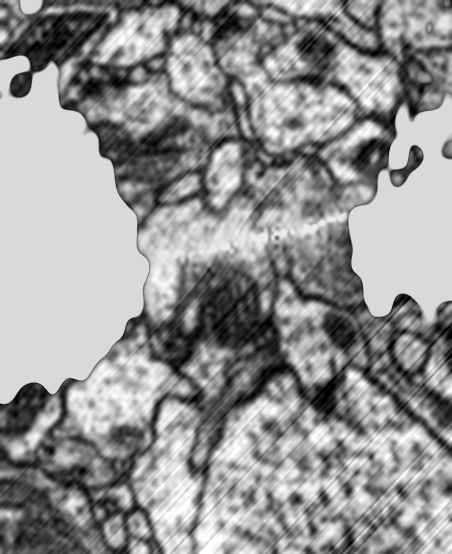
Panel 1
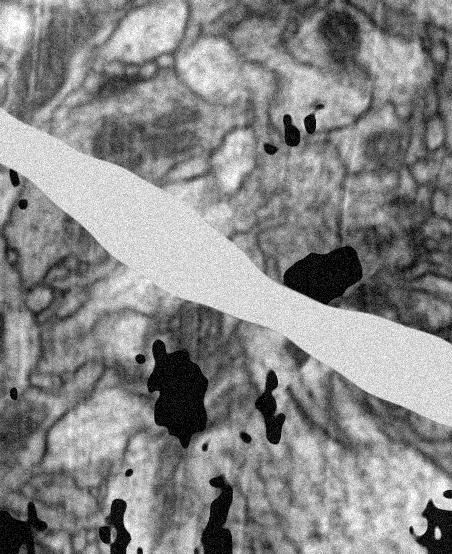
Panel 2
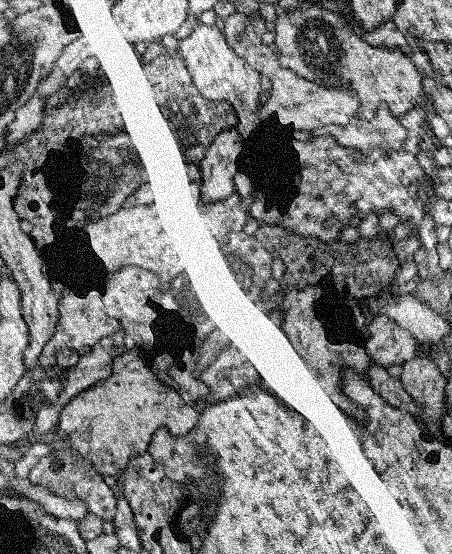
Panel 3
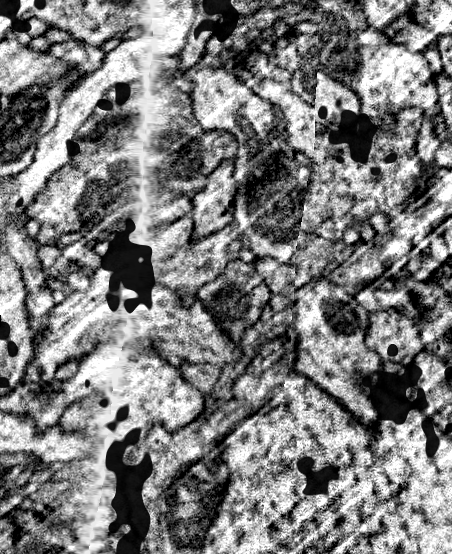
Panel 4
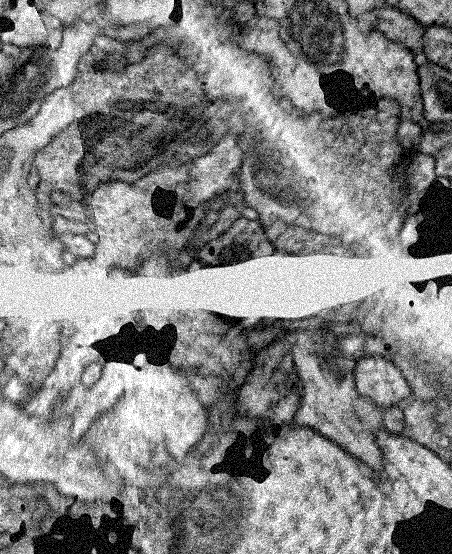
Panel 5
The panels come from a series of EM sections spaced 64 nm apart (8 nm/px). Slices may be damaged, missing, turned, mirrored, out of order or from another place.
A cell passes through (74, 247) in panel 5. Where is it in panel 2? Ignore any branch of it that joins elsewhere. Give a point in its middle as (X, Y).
(73, 299)

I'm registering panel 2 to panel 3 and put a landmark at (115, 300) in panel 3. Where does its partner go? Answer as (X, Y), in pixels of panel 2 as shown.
(117, 347)

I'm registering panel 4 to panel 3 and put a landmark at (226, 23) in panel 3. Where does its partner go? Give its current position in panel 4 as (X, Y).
(229, 48)

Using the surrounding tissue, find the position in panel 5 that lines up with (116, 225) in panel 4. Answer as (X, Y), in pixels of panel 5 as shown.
(110, 157)

